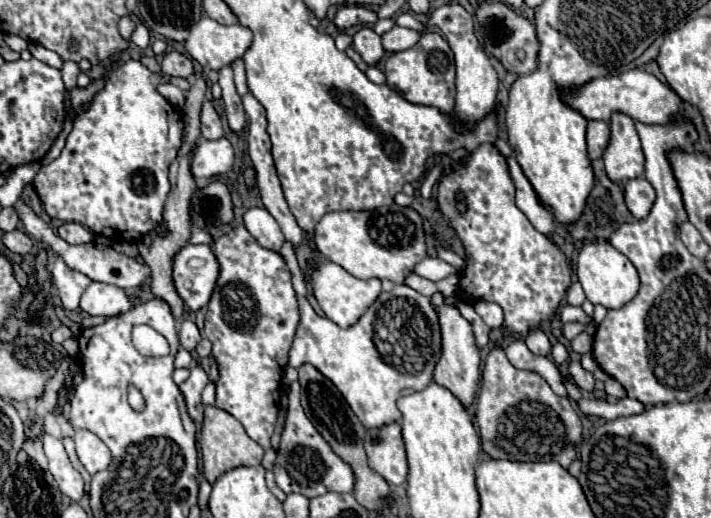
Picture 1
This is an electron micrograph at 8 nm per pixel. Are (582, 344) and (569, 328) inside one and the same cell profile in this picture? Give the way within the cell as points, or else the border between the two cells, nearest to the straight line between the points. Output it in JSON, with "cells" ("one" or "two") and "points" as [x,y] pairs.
{"cells":"two","points":[[568,343],[571,340],[573,340],[573,338],[576,338],[580,333],[589,333],[590,335],[592,335]]}

